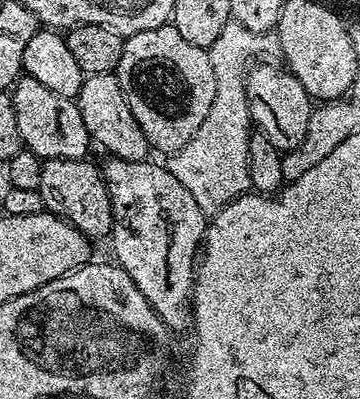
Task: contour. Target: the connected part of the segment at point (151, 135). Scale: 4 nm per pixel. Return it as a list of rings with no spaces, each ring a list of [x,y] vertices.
[[[172,25],[125,36],[118,66],[114,68],[112,74],[118,80],[124,101],[132,111],[136,125],[140,127],[147,144],[153,150],[155,147],[158,151],[166,151],[165,153],[178,152],[194,136],[196,129],[200,129],[214,100],[214,74],[209,50],[184,41],[184,37],[180,37],[180,33],[176,33]]]

